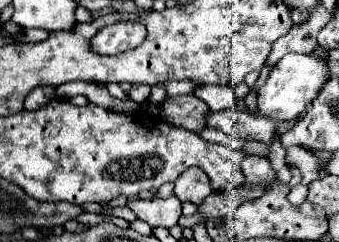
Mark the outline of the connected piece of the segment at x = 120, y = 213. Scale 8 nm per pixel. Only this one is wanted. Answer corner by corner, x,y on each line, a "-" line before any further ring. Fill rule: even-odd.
128,206
122,208
103,209
99,213
101,213
102,215
115,215
117,217
121,217
128,223
131,223
137,219
135,213
133,213
133,211
131,211

